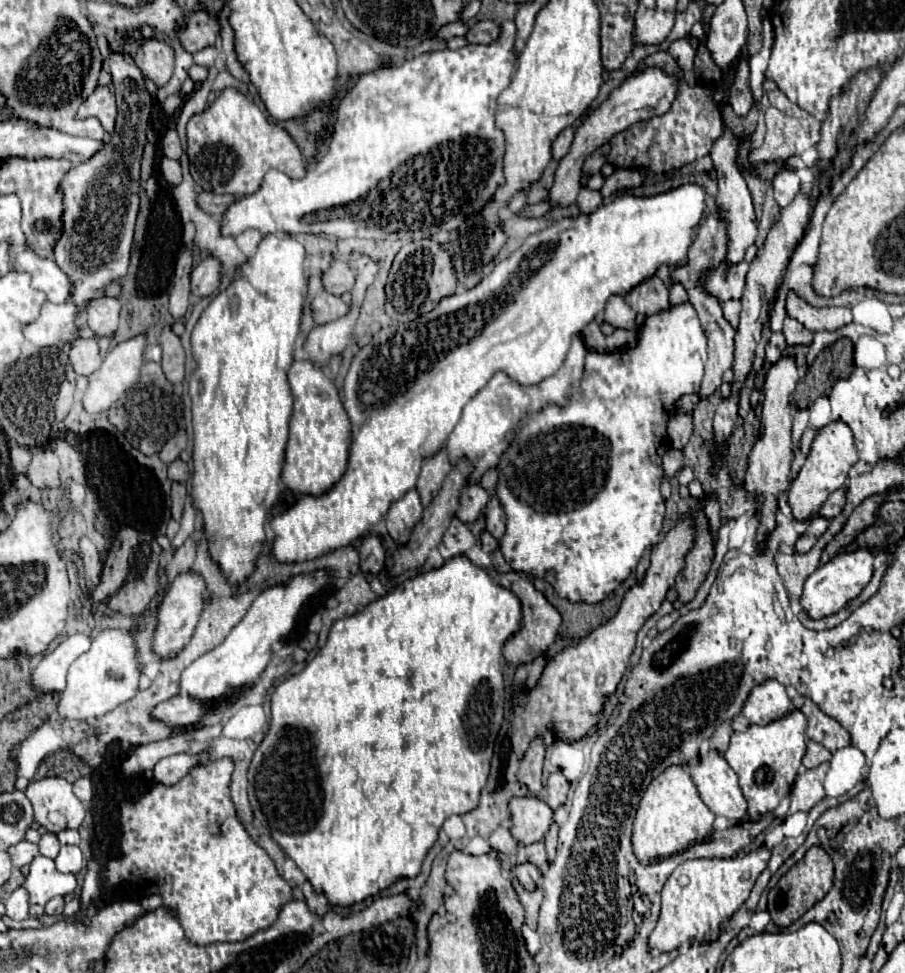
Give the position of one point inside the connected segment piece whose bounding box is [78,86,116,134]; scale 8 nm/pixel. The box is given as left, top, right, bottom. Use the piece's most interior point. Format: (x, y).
(101, 105)

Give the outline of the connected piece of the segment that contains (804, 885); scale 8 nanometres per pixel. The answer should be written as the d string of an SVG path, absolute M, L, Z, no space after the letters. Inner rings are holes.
M812 846L800 862L796 862L780 880L778 884L768 892L768 912L772 920L780 926L786 928L790 926L796 918L800 918L806 910L810 910L818 900L826 896L826 892L832 888L832 878L834 878L834 866L832 858L824 852L822 846Z

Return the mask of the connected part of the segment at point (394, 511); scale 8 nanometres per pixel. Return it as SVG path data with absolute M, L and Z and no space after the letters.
M416 488L406 492L406 496L396 500L394 504L390 504L390 510L386 514L386 528L388 534L394 538L394 542L398 544L408 542L412 526L422 518L422 510L424 508Z

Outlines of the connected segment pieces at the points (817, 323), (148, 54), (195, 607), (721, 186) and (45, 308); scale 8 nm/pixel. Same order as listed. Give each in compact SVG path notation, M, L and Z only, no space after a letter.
M788 292L786 314L804 324L810 332L818 330L838 330L852 322L850 308L814 308L802 300L796 292Z
M156 38L146 40L138 48L134 62L144 74L144 78L152 80L160 88L170 80L174 72L174 50L166 42L160 42Z
M184 572L184 574L178 574L164 600L162 600L162 606L160 606L160 612L158 612L158 626L156 626L156 632L154 632L154 652L160 654L162 658L172 658L176 656L190 640L196 624L198 624L198 618L204 610L204 606L210 602L212 594L210 590L206 588L206 582L202 578L202 574L198 572Z
M726 130L724 136L714 144L710 156L712 156L714 168L718 172L718 196L716 196L718 212L728 222L728 254L726 254L726 258L730 262L740 262L746 254L746 248L750 244L754 244L754 240L756 240L756 214L754 214L754 208L752 208L748 186L742 178L740 168L736 166L738 142L734 140L734 134L730 130Z
M46 302L40 308L38 320L26 324L26 328L22 328L22 334L36 348L44 346L66 348L74 340L74 334L78 332L82 320L84 312L80 312L72 302L66 304Z

